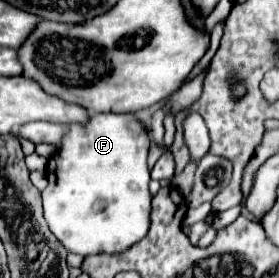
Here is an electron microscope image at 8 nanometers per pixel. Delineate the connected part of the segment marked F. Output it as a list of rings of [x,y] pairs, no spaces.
[[[95,113],[85,125],[71,125],[61,147],[47,163],[49,185],[43,189],[43,209],[51,233],[69,253],[81,257],[95,253],[121,253],[149,231],[151,193],[147,153],[151,145],[149,127],[133,113]]]

